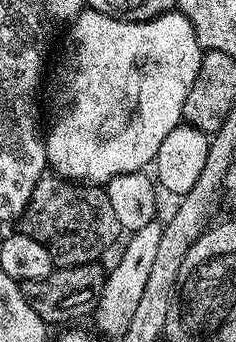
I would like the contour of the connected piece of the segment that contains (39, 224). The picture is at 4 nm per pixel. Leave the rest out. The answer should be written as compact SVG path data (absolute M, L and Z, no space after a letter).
M53 171L43 173L36 187L32 187L32 197L20 218L20 229L36 239L36 243L44 243L58 267L97 262L98 256L120 236L116 211L108 203L105 188L69 181Z

